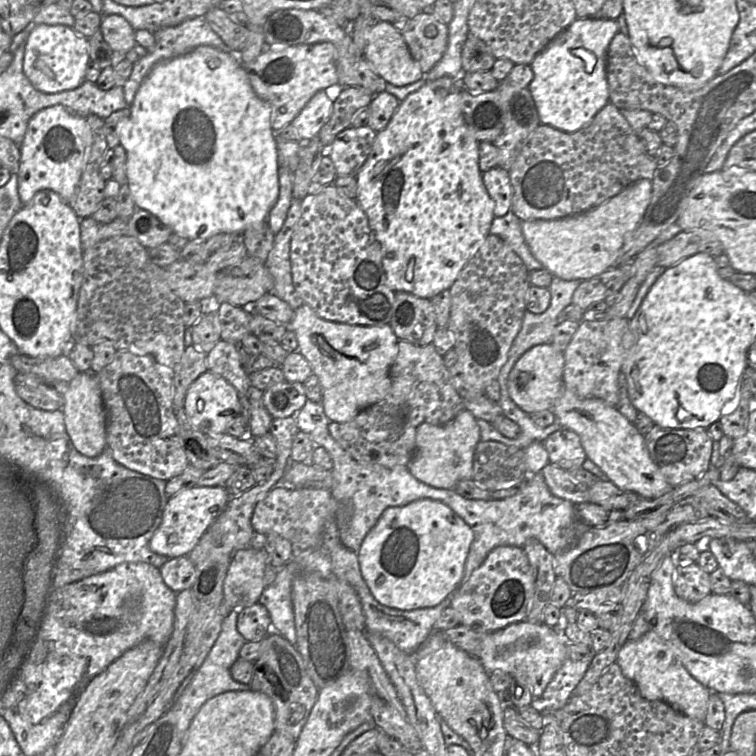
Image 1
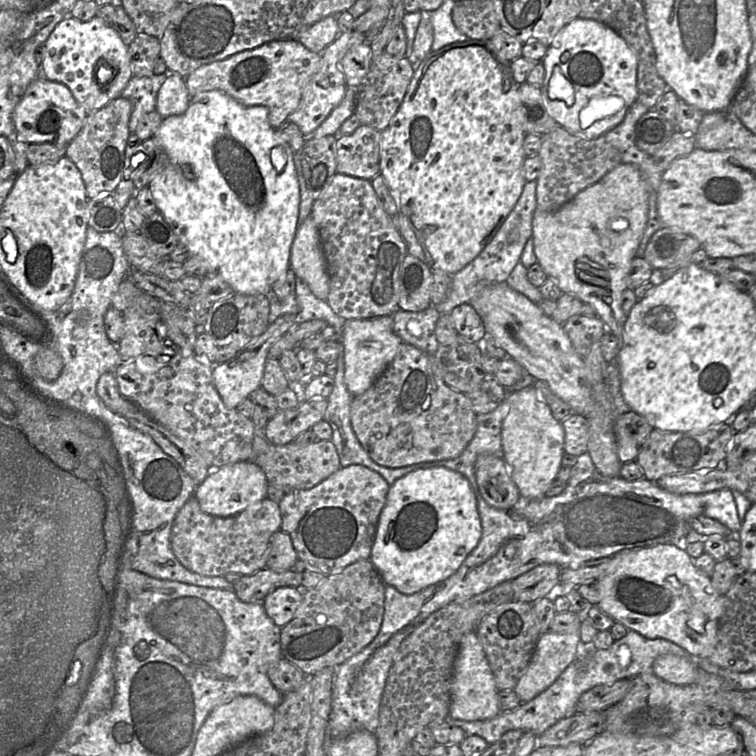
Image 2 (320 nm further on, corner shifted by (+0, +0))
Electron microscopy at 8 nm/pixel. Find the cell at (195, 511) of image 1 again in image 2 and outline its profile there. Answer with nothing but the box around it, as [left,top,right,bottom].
[194,461,269,517]

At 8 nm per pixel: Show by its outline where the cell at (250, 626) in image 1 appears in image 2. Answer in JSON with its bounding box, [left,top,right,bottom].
[261,586,304,627]

